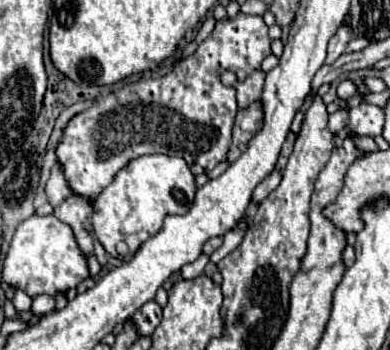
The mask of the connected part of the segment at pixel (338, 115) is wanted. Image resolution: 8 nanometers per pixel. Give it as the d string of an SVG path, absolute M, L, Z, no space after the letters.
M340 108L337 112L330 114L328 119L328 129L332 134L336 134L346 125L345 118L349 117L347 110Z

